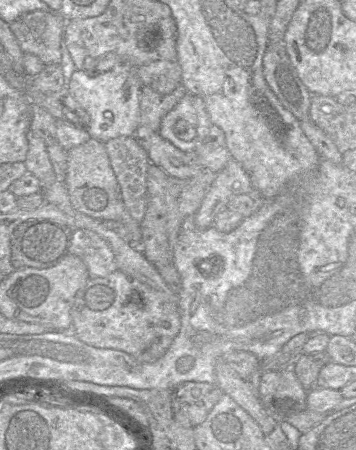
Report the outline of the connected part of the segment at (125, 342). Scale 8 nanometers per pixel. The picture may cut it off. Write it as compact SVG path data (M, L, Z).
M121 270L105 277L90 278L80 289L71 308L71 331L85 344L99 349L123 351L140 362L162 357L180 331L177 300Z

